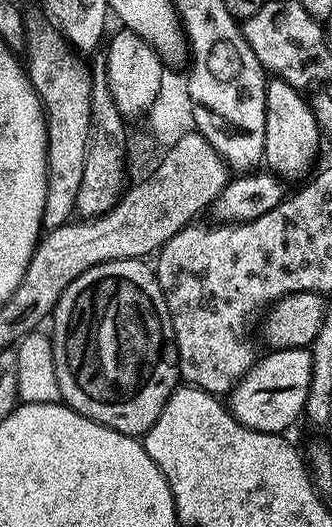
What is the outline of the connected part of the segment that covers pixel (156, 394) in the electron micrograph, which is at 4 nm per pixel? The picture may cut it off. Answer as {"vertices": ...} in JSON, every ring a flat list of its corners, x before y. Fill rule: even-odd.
{"vertices":[[145,259,141,260,113,260,92,266,80,278,76,278,64,290,64,294,58,299,58,305,54,307,52,317,54,328,52,339,54,341,54,357,56,358,56,382,60,382,61,403,73,412,79,412,84,418,88,418,97,424,108,426,125,436,135,438,141,437,154,425,156,418,160,418,160,410,168,402,168,398,179,387,180,377,178,375,178,351,176,350,176,338,172,330,172,318,168,314,168,302,164,302,164,294,160,290,155,269,150,268]]}

